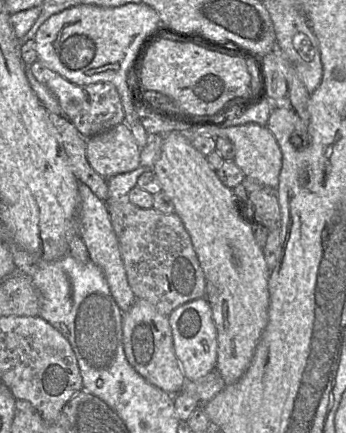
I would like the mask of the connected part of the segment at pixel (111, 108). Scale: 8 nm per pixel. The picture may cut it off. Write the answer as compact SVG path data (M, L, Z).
M40 61L29 66L37 81L44 84L57 98L62 115L67 118L86 139L107 131L125 121L125 112L116 87L107 82L76 85L63 78Z

